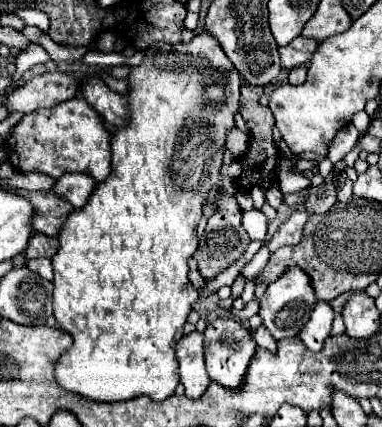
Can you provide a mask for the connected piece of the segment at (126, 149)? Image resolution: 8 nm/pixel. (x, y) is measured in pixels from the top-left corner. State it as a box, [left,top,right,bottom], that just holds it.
[52,33,240,403]

